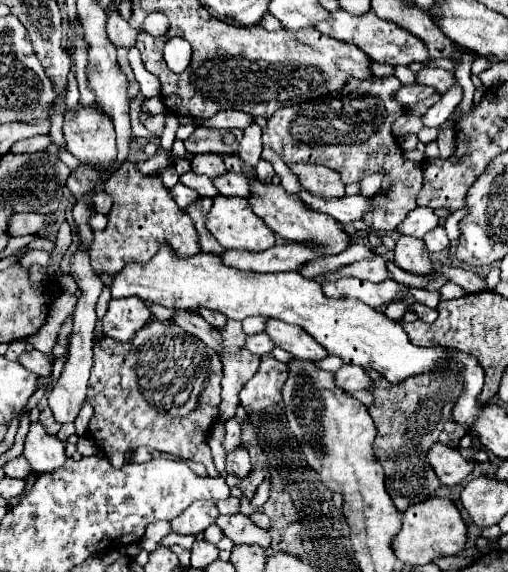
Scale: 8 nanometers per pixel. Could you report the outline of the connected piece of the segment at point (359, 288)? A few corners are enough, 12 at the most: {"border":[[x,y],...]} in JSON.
{"border":[[348,277],[324,281],[334,299],[354,297],[370,307],[408,293],[392,279],[370,283]]}

